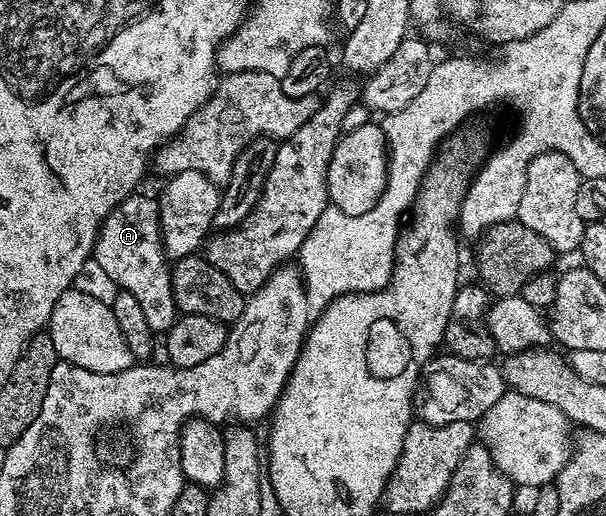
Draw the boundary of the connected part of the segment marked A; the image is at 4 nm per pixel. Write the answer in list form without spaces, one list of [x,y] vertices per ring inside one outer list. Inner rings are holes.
[[[135,195],[124,199],[104,220],[98,232],[92,257],[119,289],[128,291],[144,310],[144,319],[155,335],[164,335],[174,326],[180,314],[174,302],[171,262],[166,256],[158,228],[158,202],[152,196]]]

